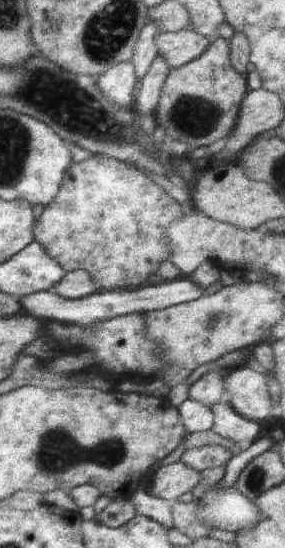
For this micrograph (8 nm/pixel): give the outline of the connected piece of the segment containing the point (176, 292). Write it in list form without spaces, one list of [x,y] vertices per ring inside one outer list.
[[[186,276],[163,281],[160,284],[146,284],[135,289],[114,289],[111,291],[94,291],[81,299],[65,299],[56,291],[46,289],[19,298],[22,312],[33,317],[56,320],[66,325],[77,324],[83,327],[96,325],[105,320],[129,314],[145,314],[158,309],[165,309],[180,303],[187,303],[200,298],[206,289]]]

